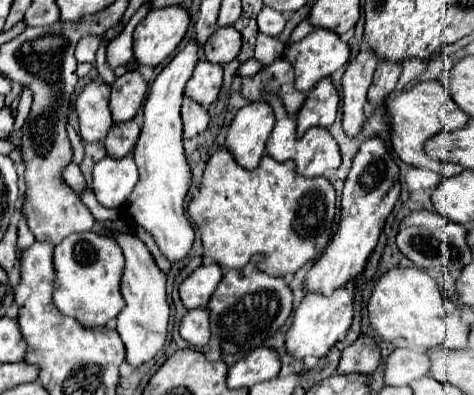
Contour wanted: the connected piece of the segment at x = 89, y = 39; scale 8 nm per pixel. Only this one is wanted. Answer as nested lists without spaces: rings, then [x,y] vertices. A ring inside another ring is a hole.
[[[86,36],[82,38],[75,50],[75,57],[78,63],[91,62],[91,64],[93,64],[99,44],[101,44],[101,40],[97,40],[95,36]]]

